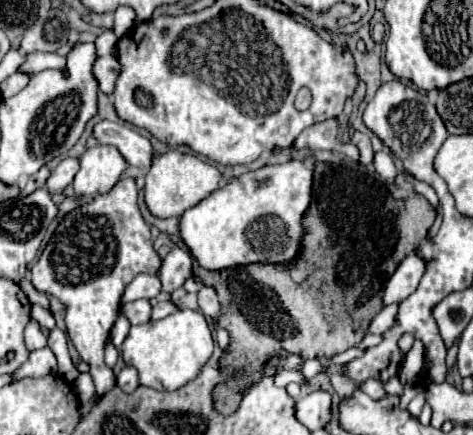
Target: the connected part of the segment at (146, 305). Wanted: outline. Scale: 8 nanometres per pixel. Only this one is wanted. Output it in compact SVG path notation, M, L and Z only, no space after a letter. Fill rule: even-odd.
M138 299L138 301L132 301L132 303L126 303L122 307L124 315L130 319L132 325L140 325L140 323L148 323L150 321L150 311L152 311L152 305L148 299Z

